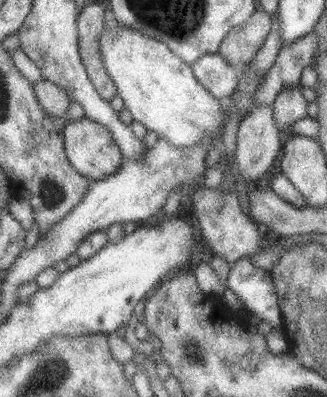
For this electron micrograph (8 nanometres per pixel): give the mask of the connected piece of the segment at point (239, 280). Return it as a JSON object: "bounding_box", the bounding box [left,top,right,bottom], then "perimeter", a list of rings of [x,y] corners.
{"bounding_box":[225,257,283,329],"perimeter":[[[244,257],[229,265],[225,284],[227,290],[236,295],[246,314],[268,322],[271,328],[283,329],[276,293],[267,270],[254,266],[248,257]]]}

